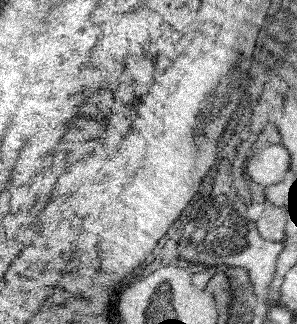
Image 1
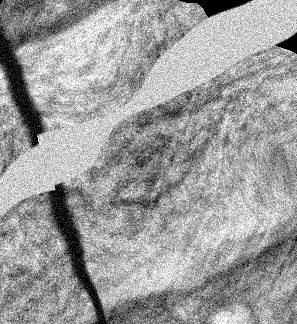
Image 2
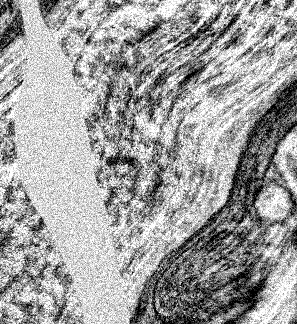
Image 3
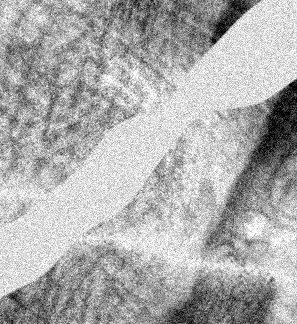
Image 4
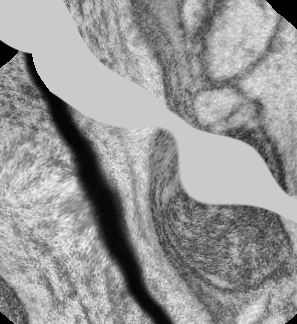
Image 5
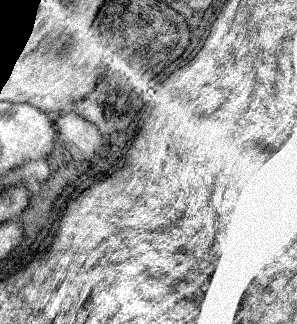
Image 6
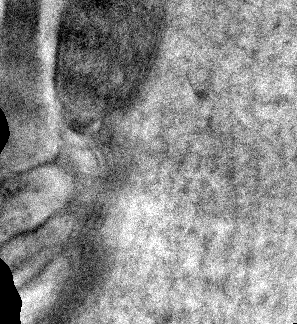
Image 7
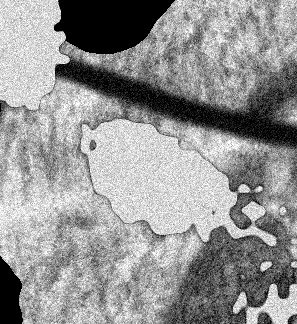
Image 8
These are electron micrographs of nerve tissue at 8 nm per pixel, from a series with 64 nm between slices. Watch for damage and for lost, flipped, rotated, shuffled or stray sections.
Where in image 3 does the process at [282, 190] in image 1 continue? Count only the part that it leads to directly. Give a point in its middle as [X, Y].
[276, 234]

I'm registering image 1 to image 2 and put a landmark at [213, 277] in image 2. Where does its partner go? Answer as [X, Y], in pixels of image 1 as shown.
[217, 135]

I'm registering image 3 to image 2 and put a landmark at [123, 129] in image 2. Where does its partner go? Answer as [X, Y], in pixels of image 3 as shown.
[121, 102]

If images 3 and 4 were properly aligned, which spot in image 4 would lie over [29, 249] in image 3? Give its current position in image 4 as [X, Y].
[76, 269]

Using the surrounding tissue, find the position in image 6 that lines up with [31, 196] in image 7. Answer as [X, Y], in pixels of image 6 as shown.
[9, 128]

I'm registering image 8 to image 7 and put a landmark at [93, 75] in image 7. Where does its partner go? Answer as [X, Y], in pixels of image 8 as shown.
[255, 278]

